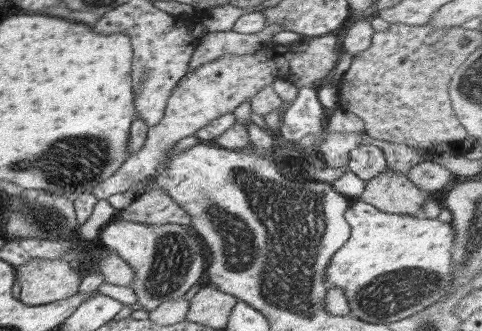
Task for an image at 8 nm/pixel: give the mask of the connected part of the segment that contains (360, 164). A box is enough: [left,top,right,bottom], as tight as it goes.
[348,144,388,182]

